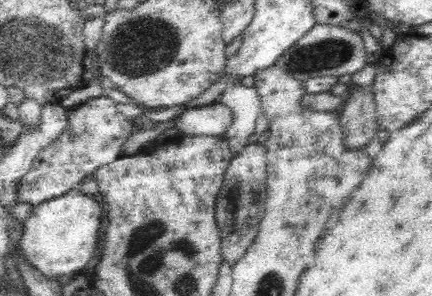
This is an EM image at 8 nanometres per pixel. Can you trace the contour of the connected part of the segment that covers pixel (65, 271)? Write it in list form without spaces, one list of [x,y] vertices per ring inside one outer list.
[[[79,188],[36,204],[23,222],[22,236],[18,242],[22,259],[50,280],[82,272],[86,264],[97,254],[102,214],[104,208],[96,194],[86,195]]]

